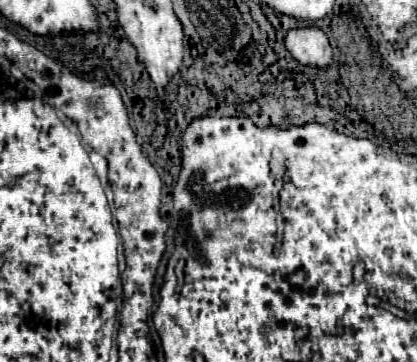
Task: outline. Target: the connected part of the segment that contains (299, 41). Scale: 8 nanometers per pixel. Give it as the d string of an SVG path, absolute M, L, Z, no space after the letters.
M317 26L289 30L285 36L285 46L291 52L291 56L305 66L325 68L333 60L329 38Z

